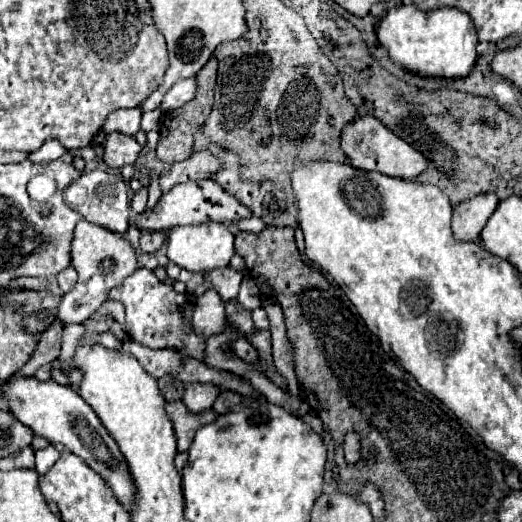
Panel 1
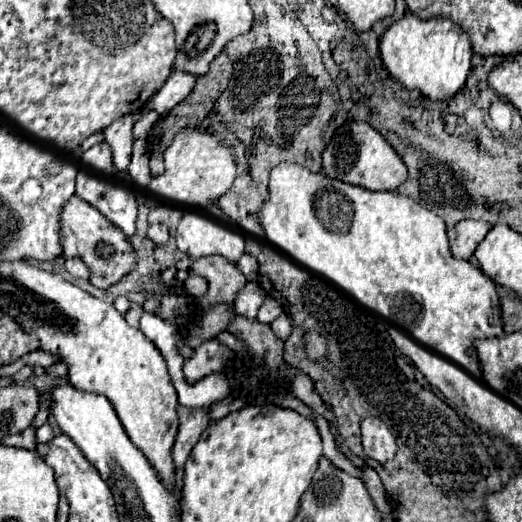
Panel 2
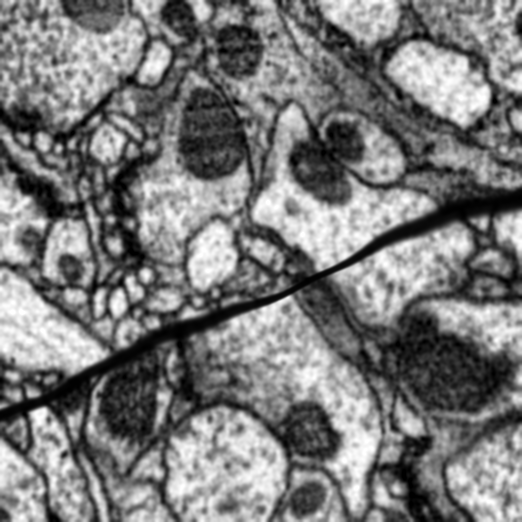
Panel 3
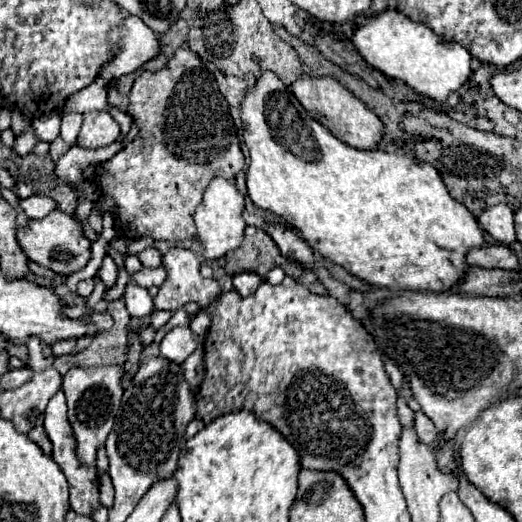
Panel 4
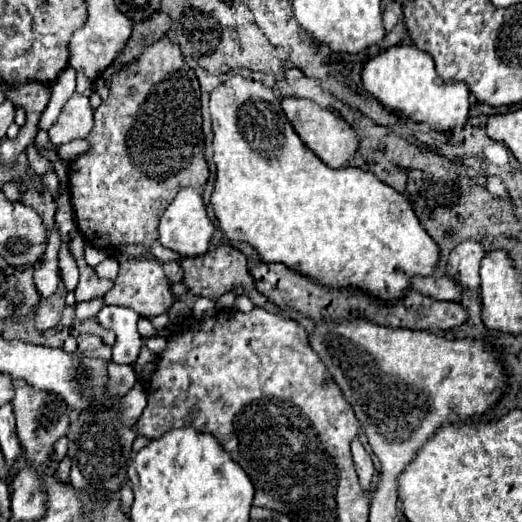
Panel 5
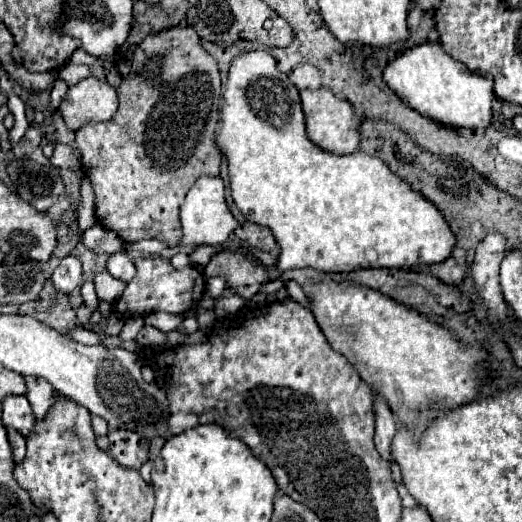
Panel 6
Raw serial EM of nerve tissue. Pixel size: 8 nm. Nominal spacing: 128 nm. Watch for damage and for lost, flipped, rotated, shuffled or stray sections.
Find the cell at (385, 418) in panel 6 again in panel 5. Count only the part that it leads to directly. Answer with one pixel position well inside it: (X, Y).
(363, 463)

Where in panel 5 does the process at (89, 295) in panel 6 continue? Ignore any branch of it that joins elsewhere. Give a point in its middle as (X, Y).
(69, 271)

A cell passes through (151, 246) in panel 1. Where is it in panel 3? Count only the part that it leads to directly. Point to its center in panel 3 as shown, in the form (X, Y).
(147, 275)

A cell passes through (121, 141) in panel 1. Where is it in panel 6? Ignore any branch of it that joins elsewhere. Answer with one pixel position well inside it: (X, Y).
(90, 100)

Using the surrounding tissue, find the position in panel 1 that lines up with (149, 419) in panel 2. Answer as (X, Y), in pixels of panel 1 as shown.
(141, 422)

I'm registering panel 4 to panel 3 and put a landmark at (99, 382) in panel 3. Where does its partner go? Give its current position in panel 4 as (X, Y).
(123, 397)

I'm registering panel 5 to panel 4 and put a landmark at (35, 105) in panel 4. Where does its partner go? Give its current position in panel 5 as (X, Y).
(18, 102)

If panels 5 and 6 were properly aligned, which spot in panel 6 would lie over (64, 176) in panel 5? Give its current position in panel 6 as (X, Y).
(87, 172)

